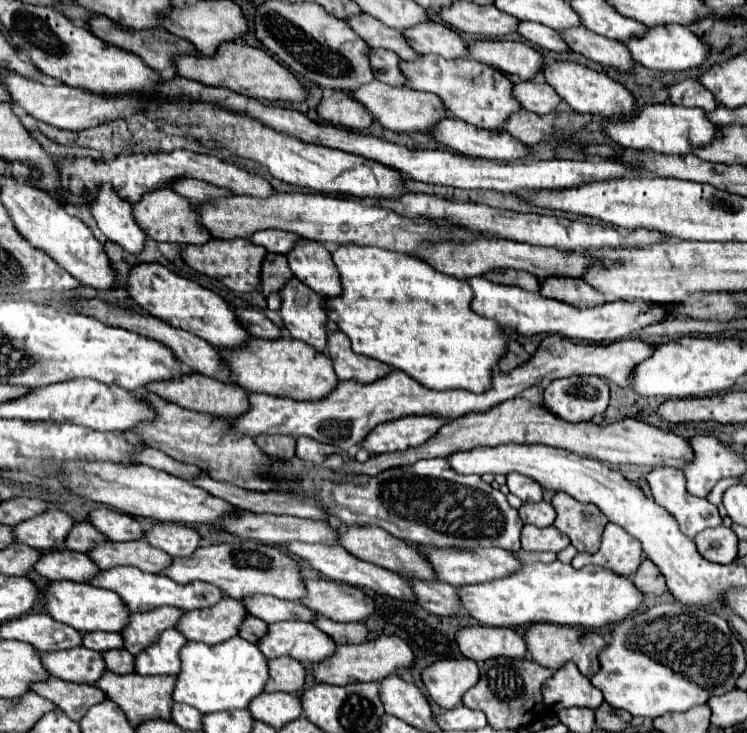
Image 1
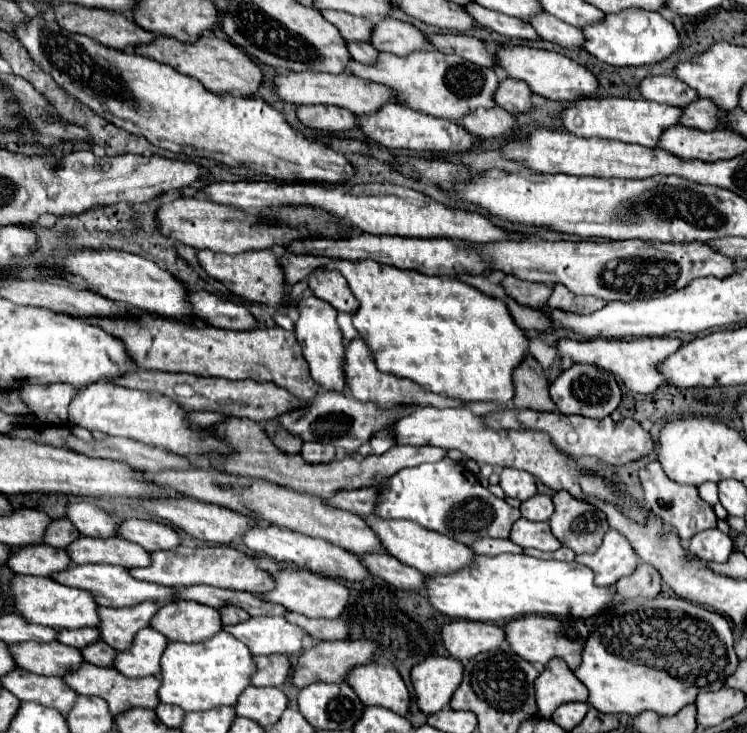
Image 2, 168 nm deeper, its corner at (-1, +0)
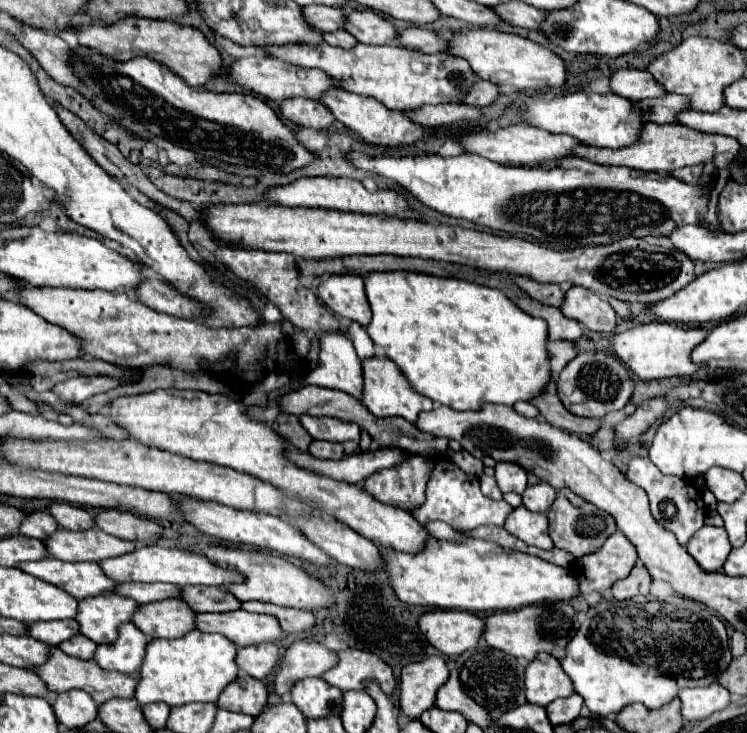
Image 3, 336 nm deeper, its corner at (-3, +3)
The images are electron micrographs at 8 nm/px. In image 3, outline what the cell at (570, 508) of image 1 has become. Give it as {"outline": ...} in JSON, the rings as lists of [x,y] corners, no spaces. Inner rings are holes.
{"outline":[[[560,489],[556,501],[548,511],[548,533],[554,541],[554,547],[572,553],[576,559],[588,553],[594,553],[602,547],[602,543],[616,531],[616,521],[606,511],[594,507],[592,503],[584,501],[570,489]]]}

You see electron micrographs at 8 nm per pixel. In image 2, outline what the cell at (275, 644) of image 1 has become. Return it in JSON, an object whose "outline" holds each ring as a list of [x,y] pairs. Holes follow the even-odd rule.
{"outline":[[[250,618],[236,626],[224,626],[226,632],[244,642],[254,656],[268,654],[300,654],[302,642],[308,632],[300,626],[290,624],[286,618]]]}

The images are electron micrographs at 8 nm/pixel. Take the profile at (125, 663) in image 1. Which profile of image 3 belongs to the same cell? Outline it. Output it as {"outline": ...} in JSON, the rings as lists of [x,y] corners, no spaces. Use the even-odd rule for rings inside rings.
{"outline":[[[74,635],[72,639],[58,645],[66,655],[74,655],[80,659],[92,659],[92,651],[96,651],[96,643],[90,639],[84,639],[82,635]]]}

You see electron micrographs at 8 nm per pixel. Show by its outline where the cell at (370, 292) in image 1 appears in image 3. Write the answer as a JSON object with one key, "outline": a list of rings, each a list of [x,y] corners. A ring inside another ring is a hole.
{"outline":[[[390,271],[390,273],[370,273],[366,279],[366,295],[372,307],[372,323],[368,325],[368,335],[370,339],[384,347],[386,355],[400,367],[400,371],[408,377],[410,385],[420,393],[426,395],[432,401],[438,401],[442,405],[448,405],[456,411],[478,411],[484,403],[502,403],[502,405],[514,405],[516,401],[532,401],[536,395],[542,395],[546,385],[550,383],[552,371],[550,371],[550,363],[548,363],[548,323],[544,323],[542,319],[536,319],[528,313],[524,313],[520,307],[516,307],[500,289],[492,289],[492,287],[484,287],[484,285],[476,285],[470,281],[462,281],[462,279],[446,279],[446,277],[434,277],[434,275],[420,275],[420,273],[410,273],[410,271]]]}

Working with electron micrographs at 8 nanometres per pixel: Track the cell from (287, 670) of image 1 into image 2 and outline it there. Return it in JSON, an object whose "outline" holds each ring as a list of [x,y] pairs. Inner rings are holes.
{"outline":[[[284,654],[254,656],[254,660],[258,670],[252,678],[252,686],[282,686],[292,674],[292,664]]]}

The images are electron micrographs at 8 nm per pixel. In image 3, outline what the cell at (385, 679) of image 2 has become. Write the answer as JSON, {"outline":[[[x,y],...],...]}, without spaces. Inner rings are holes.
{"outline":[[[360,649],[338,651],[338,663],[326,671],[322,679],[342,691],[364,689],[372,681],[376,681],[386,695],[396,689],[392,669],[378,655]]]}

